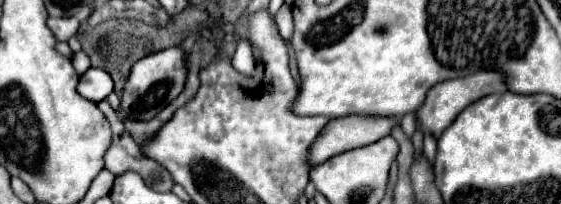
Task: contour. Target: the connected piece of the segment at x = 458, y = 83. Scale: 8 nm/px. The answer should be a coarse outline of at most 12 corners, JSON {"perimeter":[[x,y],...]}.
{"perimeter":[[485,70],[435,84],[415,112],[419,130],[441,132],[471,102],[507,92]]}

